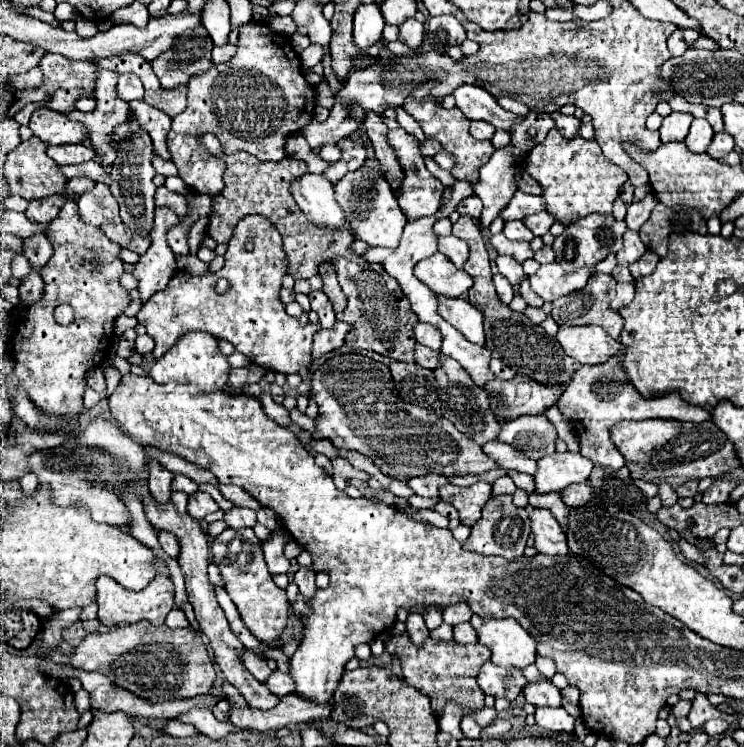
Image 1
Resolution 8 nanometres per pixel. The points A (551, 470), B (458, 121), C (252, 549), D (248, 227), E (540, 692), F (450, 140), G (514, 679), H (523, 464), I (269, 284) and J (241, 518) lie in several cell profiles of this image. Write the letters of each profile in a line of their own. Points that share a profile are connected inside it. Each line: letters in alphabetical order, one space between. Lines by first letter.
A
B F
C
D I
E
G
H
J

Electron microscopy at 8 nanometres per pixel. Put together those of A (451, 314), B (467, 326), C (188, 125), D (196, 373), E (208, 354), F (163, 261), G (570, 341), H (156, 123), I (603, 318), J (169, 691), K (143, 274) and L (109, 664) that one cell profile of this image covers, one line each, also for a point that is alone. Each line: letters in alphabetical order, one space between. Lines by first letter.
A B
C
D E
F K
G
H
I
J L

